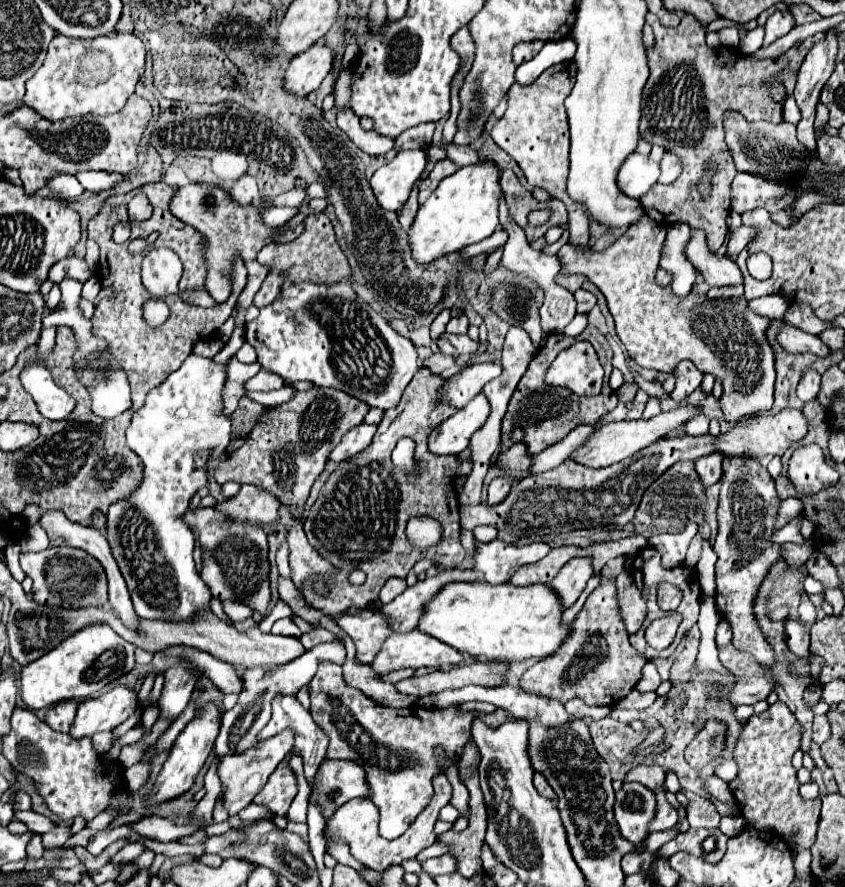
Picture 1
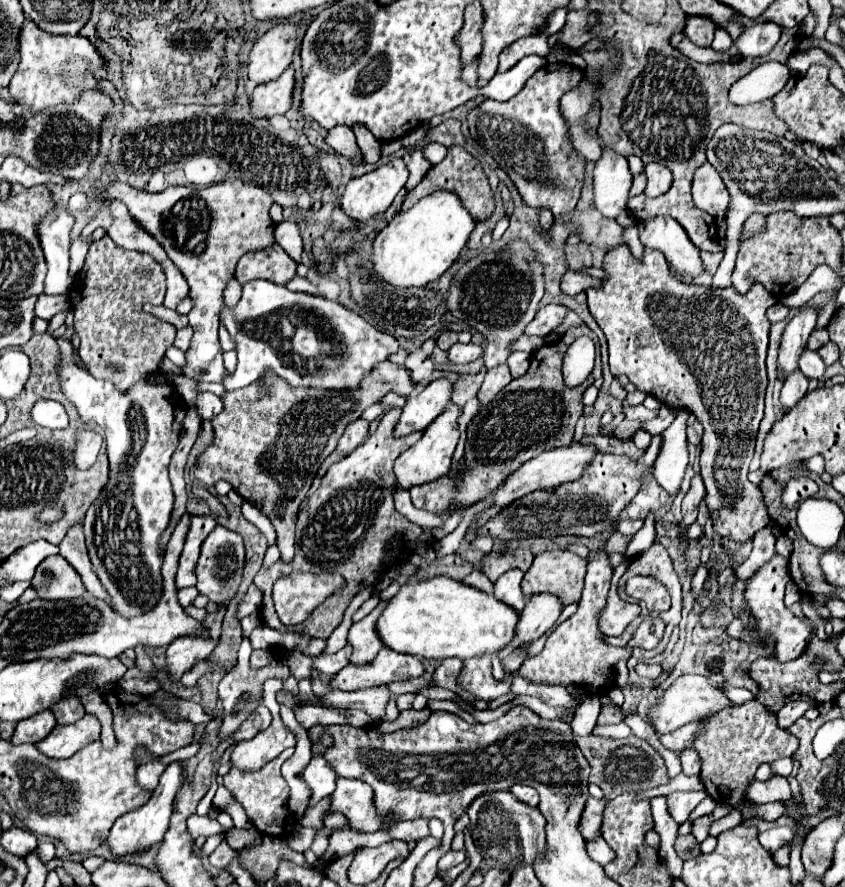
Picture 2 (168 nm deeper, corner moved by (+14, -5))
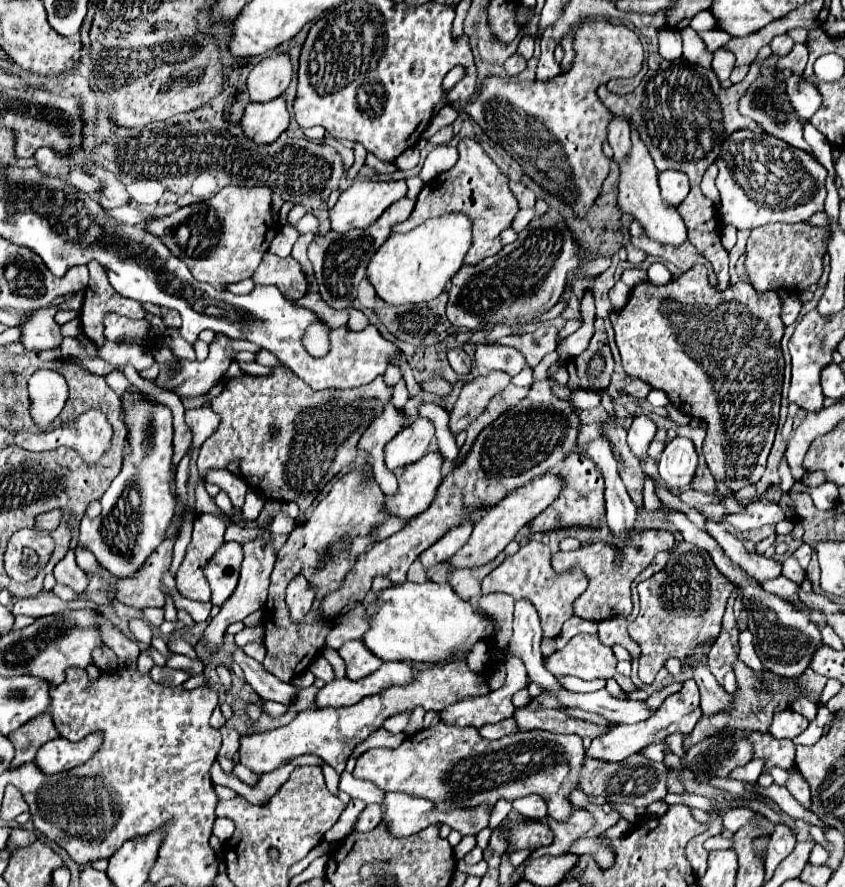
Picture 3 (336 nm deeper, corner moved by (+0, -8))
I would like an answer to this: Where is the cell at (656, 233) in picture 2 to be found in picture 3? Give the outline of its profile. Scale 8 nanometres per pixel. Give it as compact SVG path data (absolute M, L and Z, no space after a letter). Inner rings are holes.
M632 131L632 151L630 151L630 159L626 163L622 163L622 175L620 175L620 193L618 193L618 205L624 213L634 215L634 219L638 219L646 231L646 235L662 245L672 245L672 247L680 247L682 243L688 241L688 229L684 219L676 213L676 207L666 205L660 197L660 187L658 187L658 171L654 167L654 161L650 157L650 153L646 151L646 145L638 139L638 135L634 135Z

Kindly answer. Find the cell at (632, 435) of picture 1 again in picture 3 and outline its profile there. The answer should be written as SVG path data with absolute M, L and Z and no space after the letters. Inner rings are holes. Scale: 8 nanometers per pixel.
M544 473L536 479L532 479L530 483L526 483L524 487L518 487L514 489L512 493L508 493L500 503L496 503L494 507L490 507L486 511L486 515L474 525L474 531L468 539L468 543L458 551L458 555L454 555L454 559L450 559L450 565L454 567L478 567L478 565L484 565L488 561L492 561L512 539L514 535L524 527L528 525L538 513L542 513L542 509L550 503L556 501L556 497L562 493L564 489L564 477L562 475L556 475L556 473Z

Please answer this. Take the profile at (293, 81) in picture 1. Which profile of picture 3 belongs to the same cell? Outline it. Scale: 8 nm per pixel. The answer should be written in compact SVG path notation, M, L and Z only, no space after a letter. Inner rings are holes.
M284 95L266 103L250 103L242 117L244 135L256 143L272 143L290 125L290 113Z

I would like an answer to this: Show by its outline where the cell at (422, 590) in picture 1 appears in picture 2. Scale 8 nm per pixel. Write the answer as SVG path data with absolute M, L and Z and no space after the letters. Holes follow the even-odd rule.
M380 602L364 620L352 624L350 632L348 632L348 644L352 644L352 656L350 656L350 664L354 666L362 666L368 664L372 658L376 658L378 650L384 648L384 644L378 638L376 632L376 618L380 616L380 612L384 610L388 602Z

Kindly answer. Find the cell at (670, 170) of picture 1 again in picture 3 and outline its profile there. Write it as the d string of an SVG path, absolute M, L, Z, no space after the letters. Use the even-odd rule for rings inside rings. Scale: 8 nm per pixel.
M662 171L660 173L660 189L662 189L662 199L668 205L678 205L682 199L688 195L688 177L680 171Z

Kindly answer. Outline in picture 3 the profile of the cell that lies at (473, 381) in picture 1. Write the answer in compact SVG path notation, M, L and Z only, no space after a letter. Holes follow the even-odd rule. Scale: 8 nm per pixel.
M418 417L412 425L402 429L384 449L386 453L386 467L390 471L396 471L400 467L406 467L408 463L414 463L420 459L434 437L434 423L426 417Z

